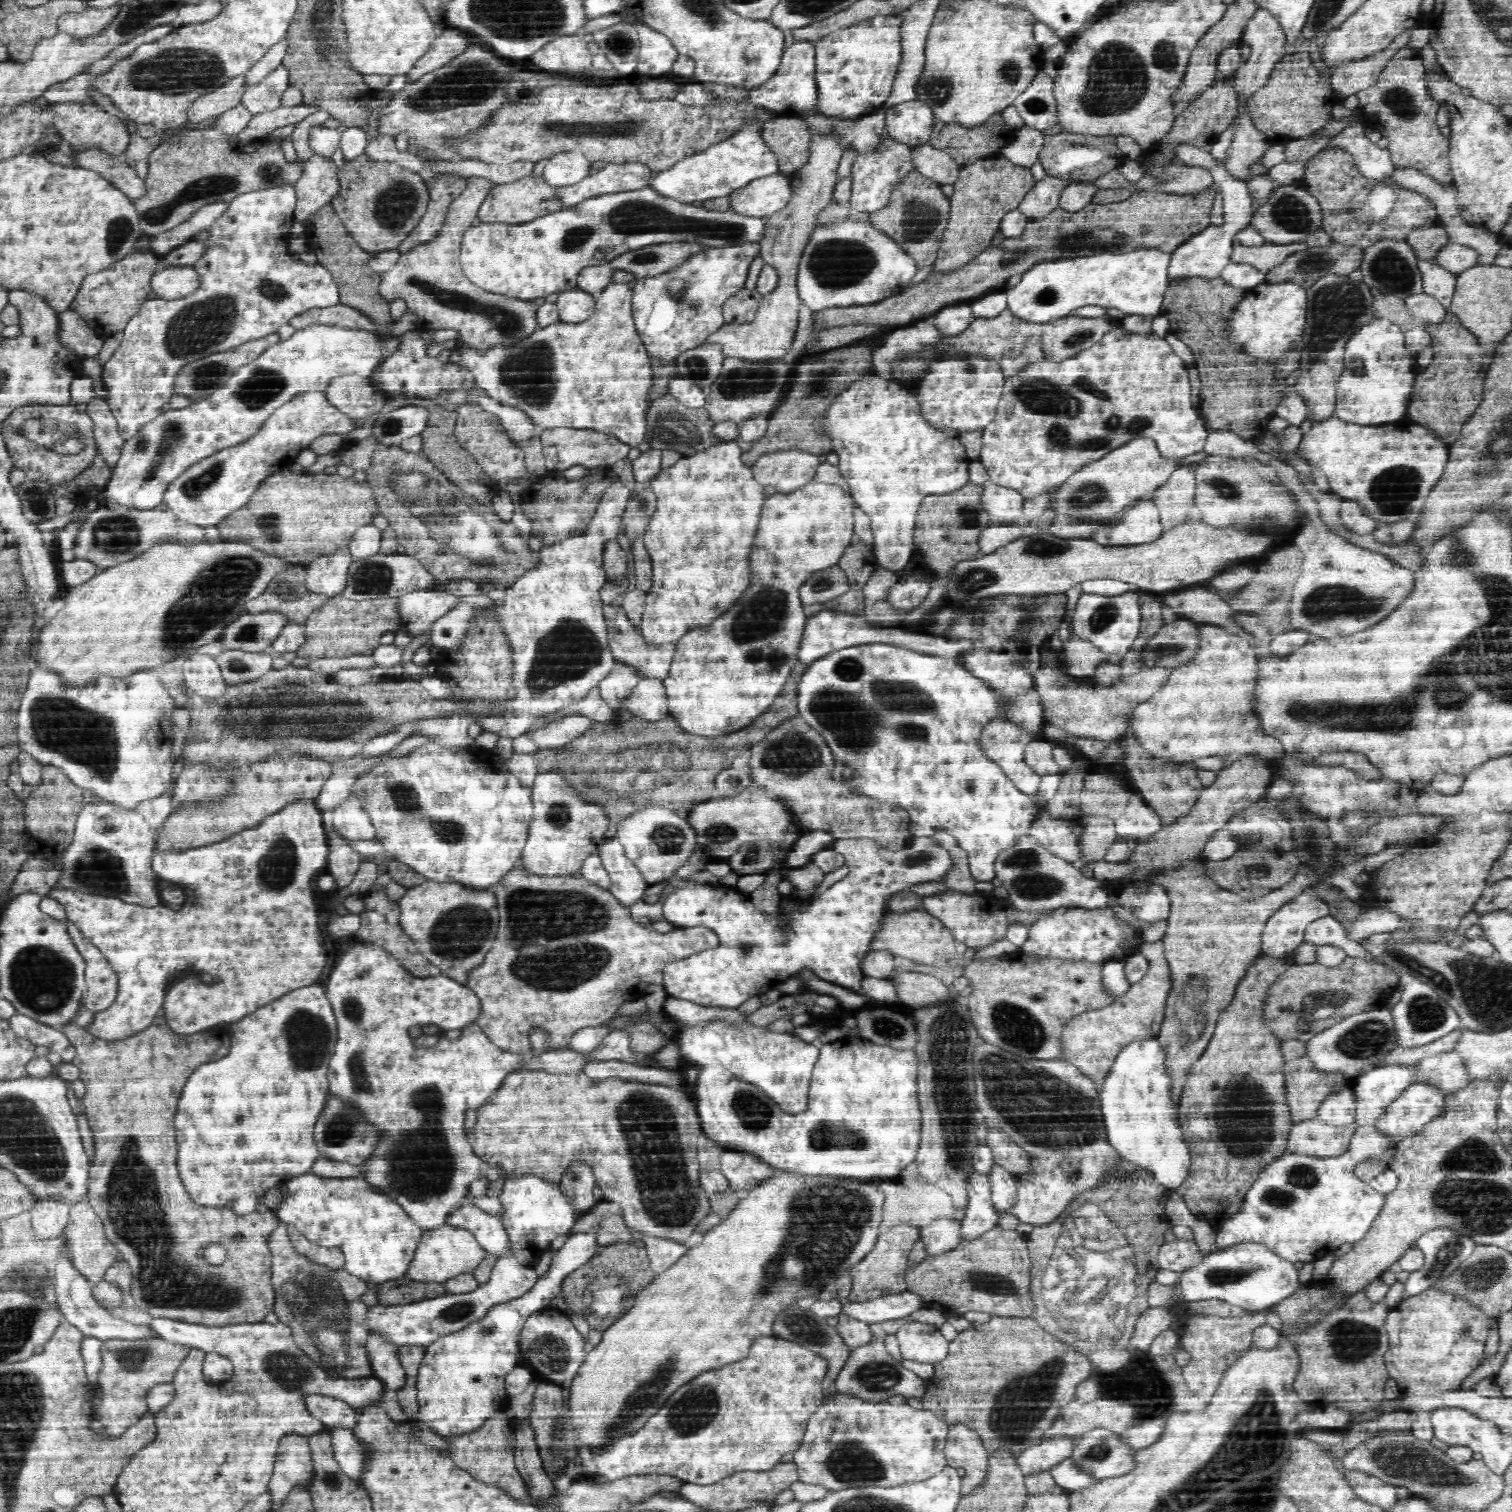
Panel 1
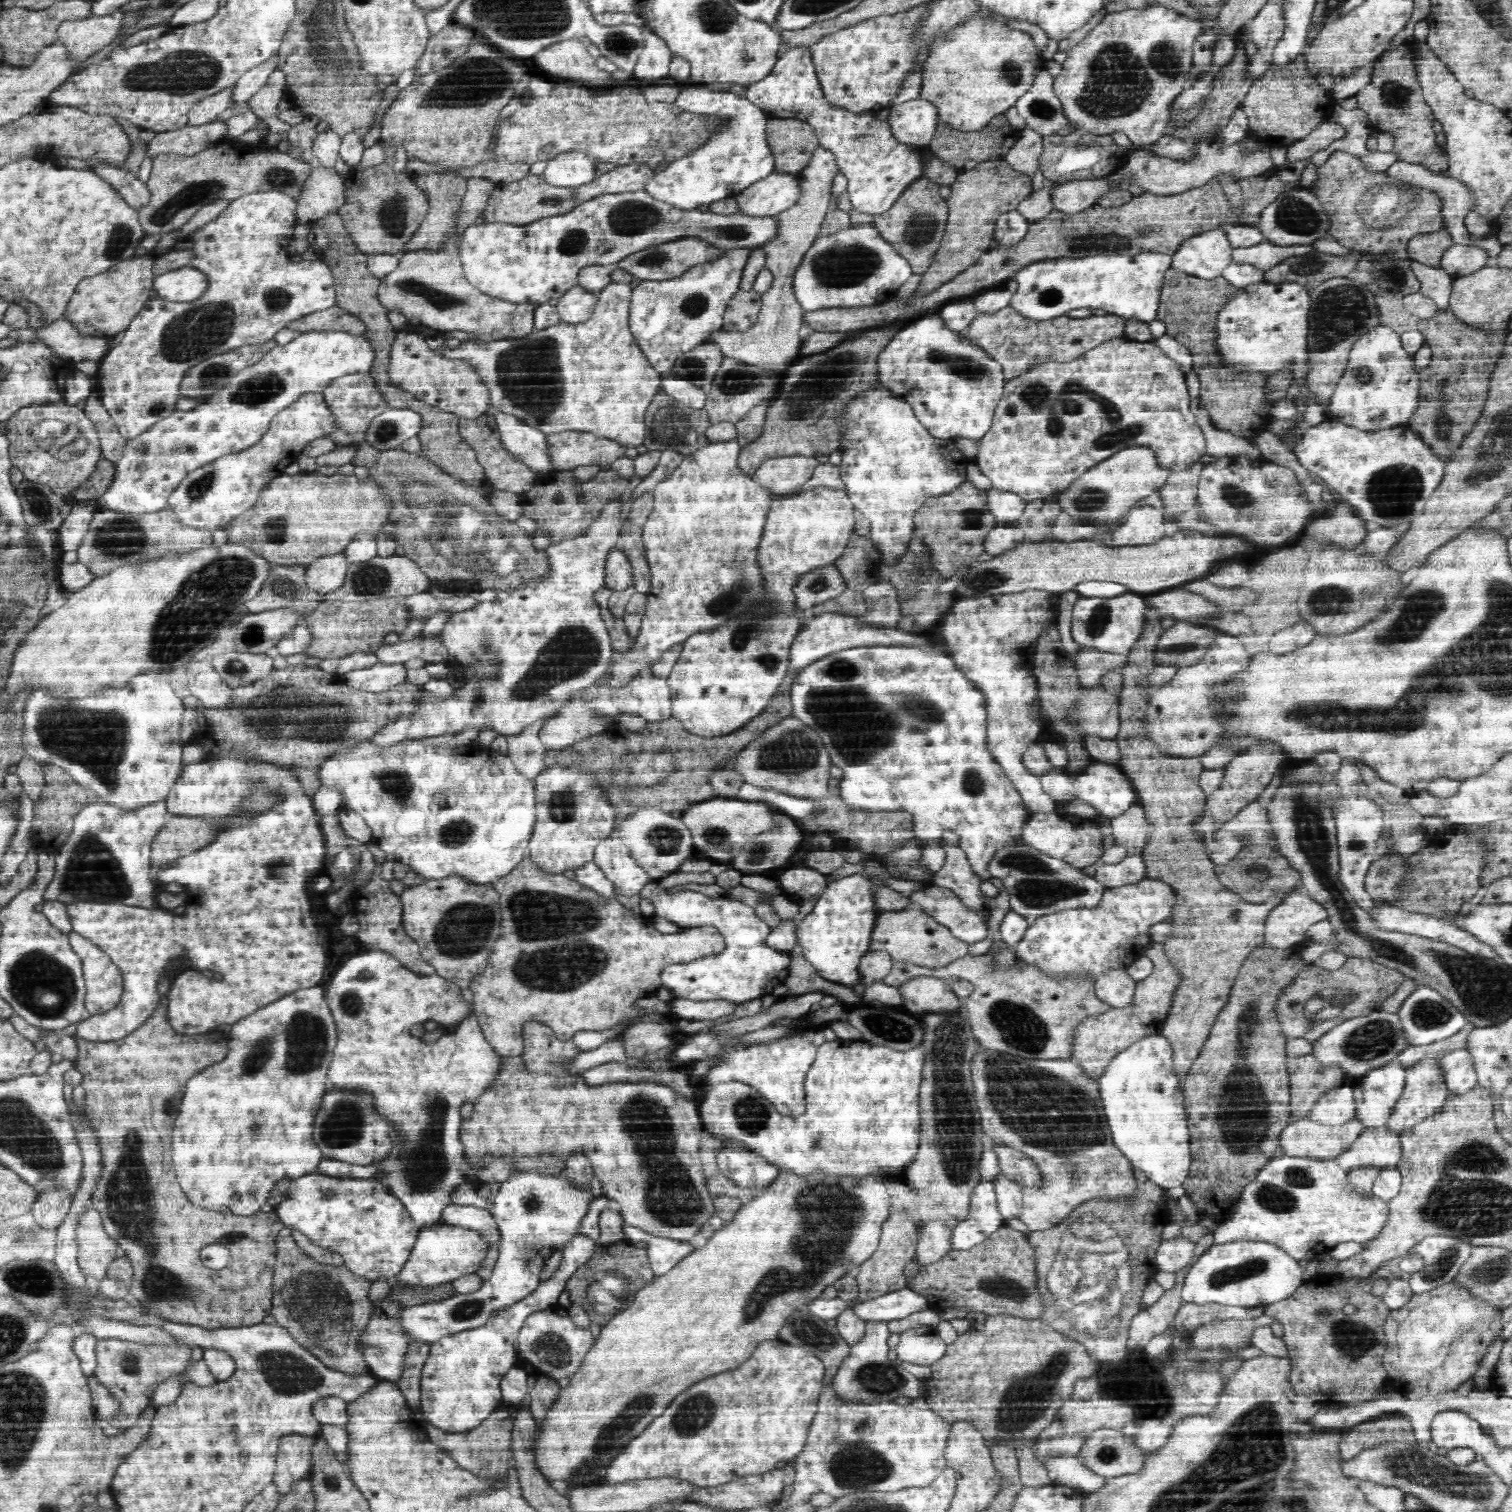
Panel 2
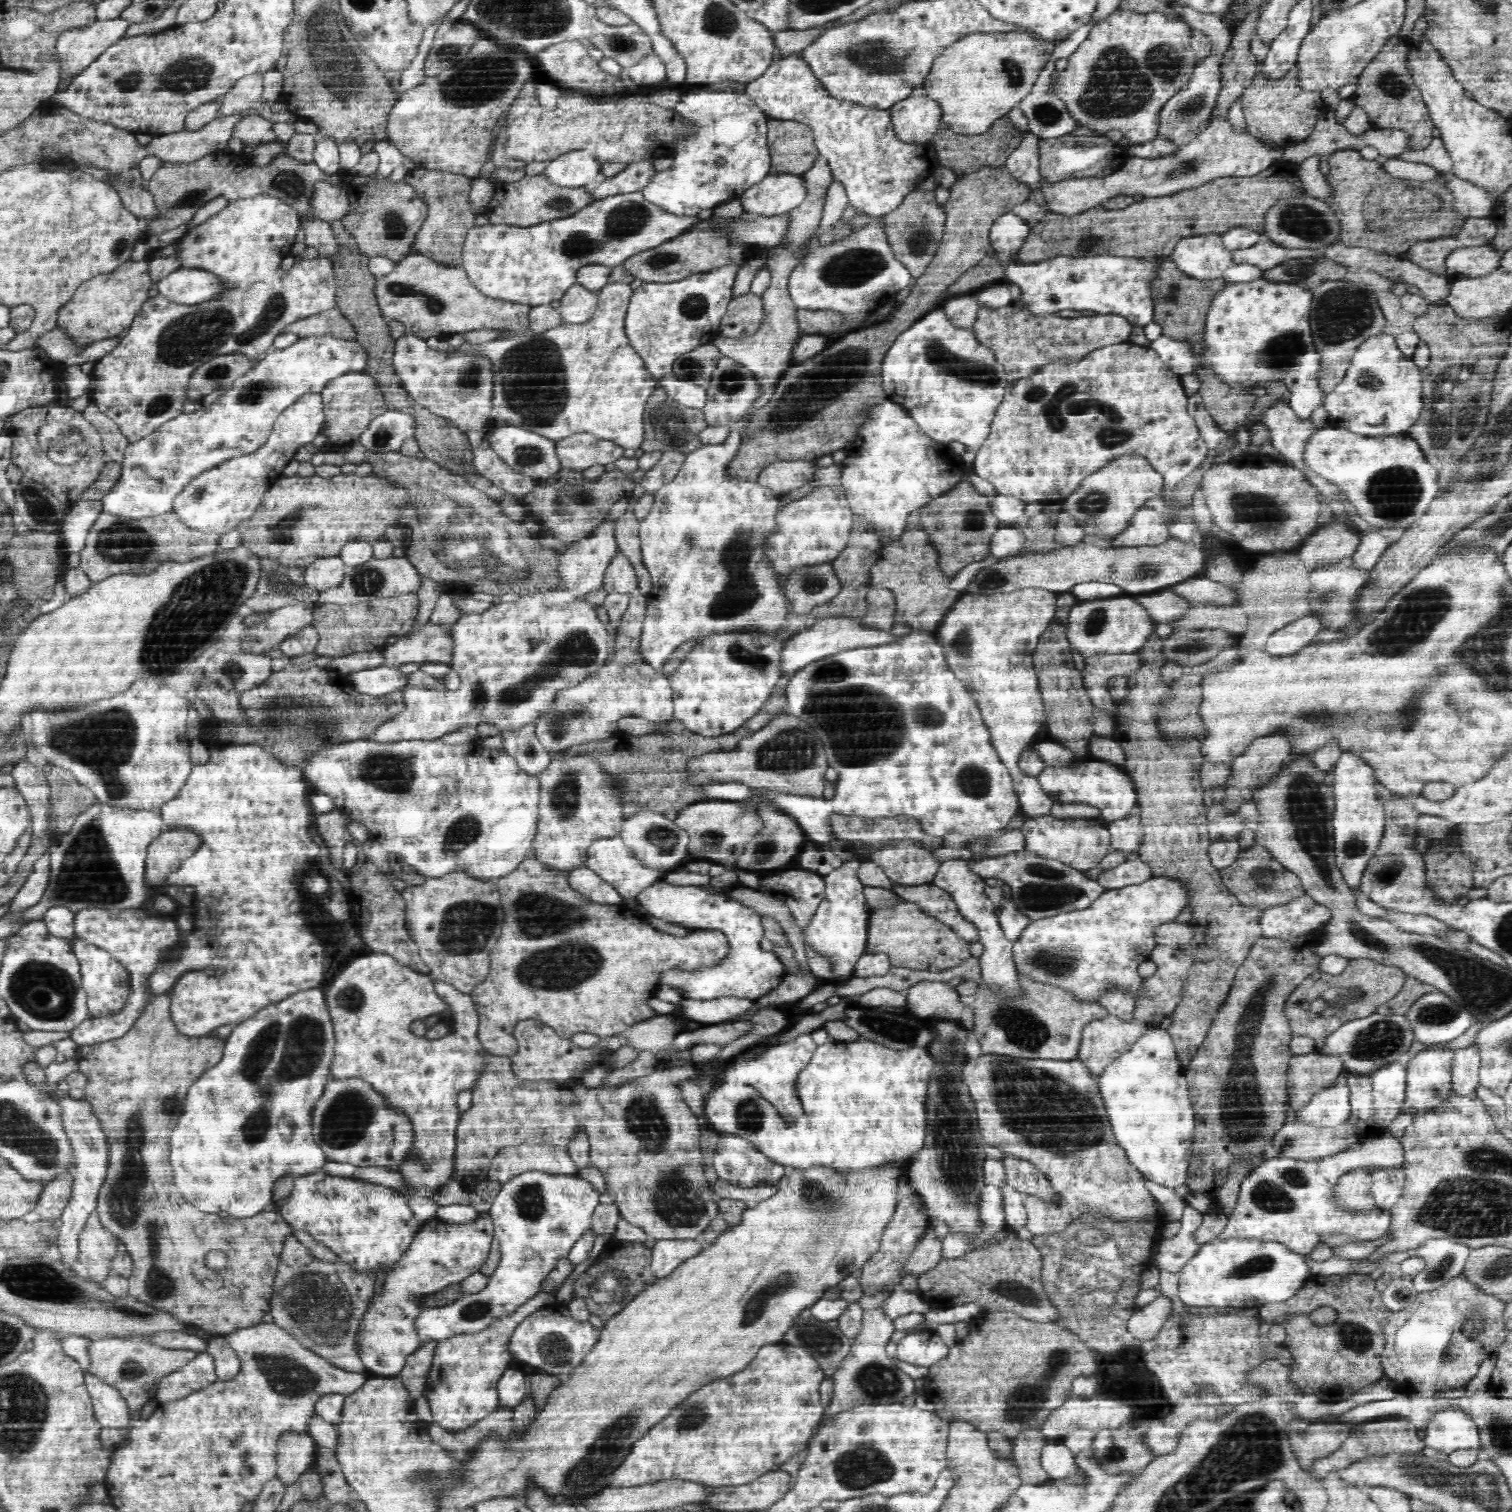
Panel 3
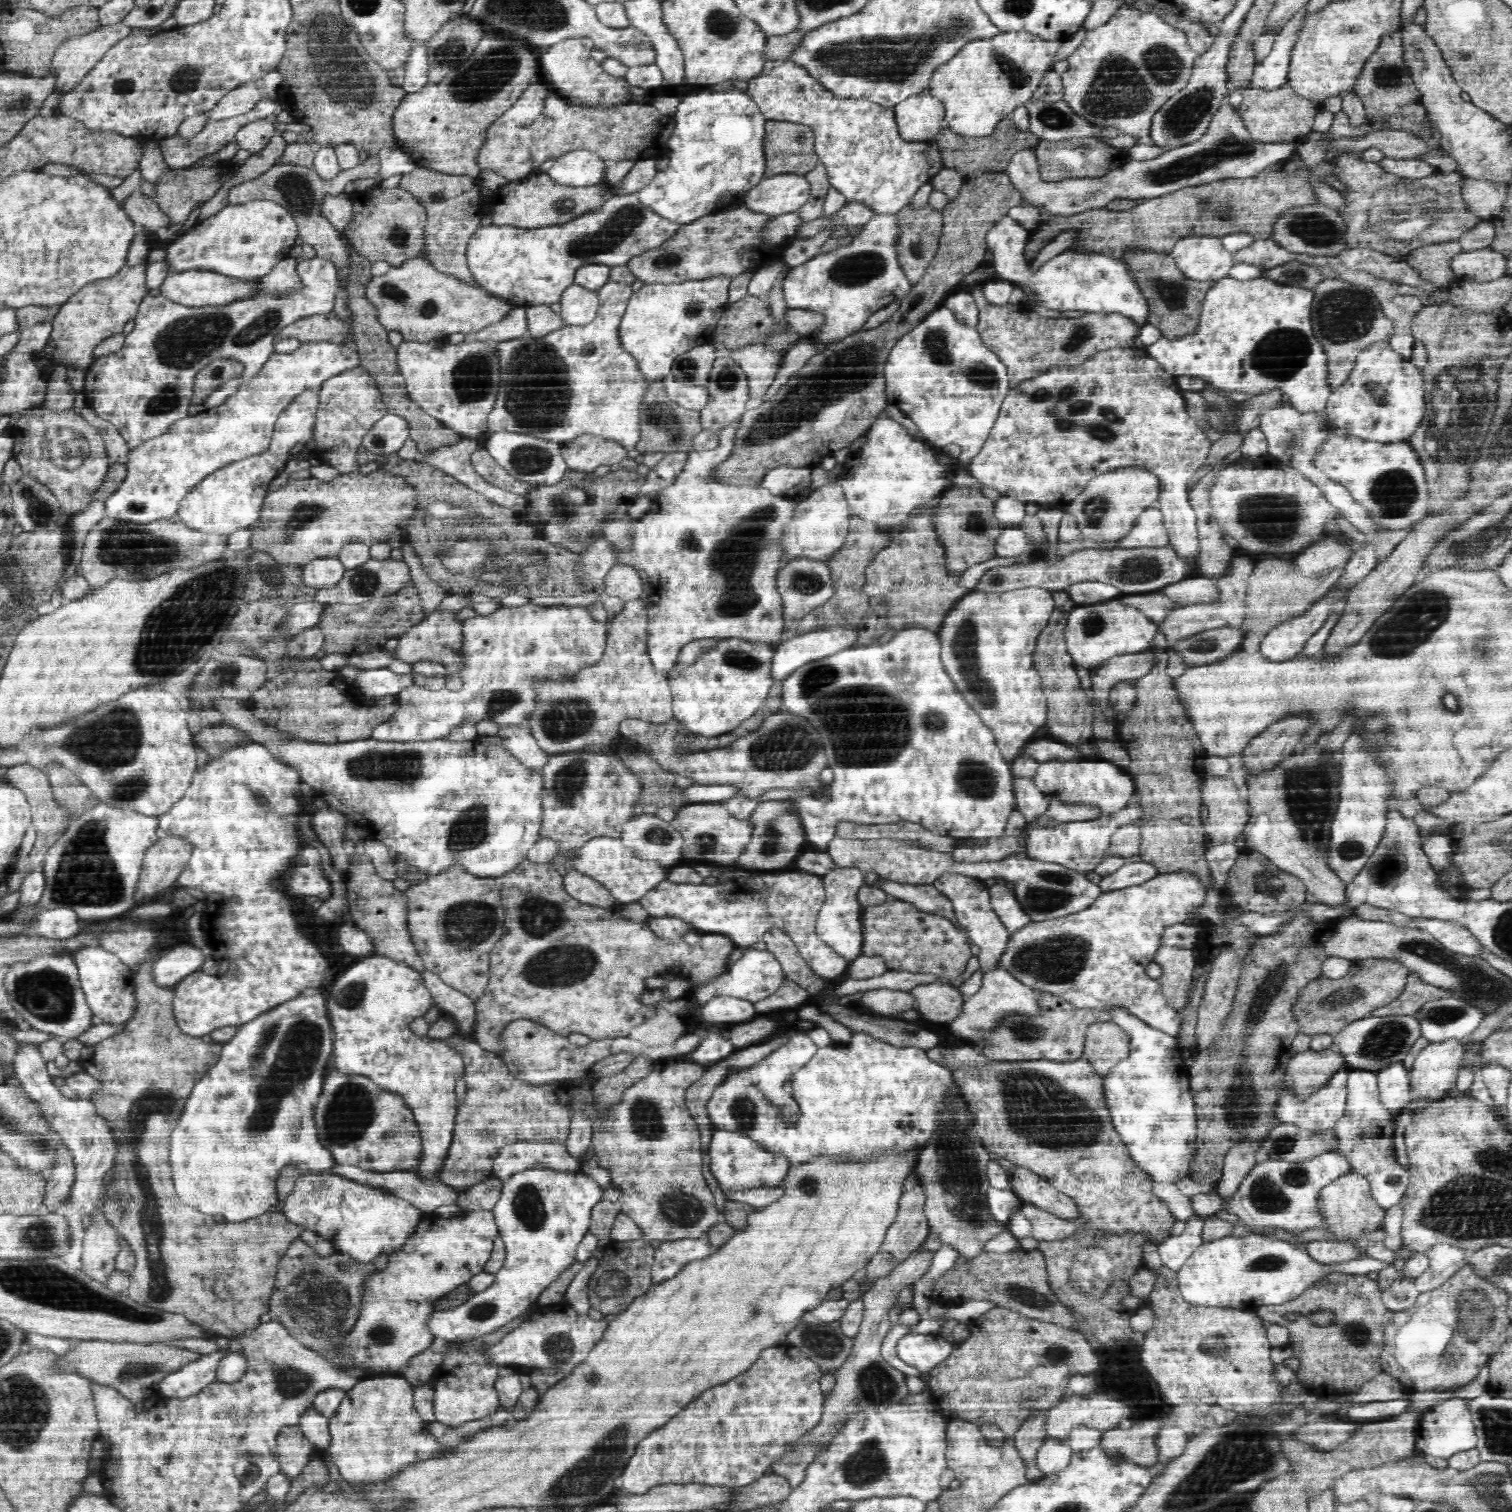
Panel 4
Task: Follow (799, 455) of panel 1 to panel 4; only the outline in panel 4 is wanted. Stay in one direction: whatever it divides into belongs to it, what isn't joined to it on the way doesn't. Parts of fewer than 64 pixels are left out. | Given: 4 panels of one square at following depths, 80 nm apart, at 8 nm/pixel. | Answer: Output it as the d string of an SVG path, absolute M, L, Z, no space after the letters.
M781 465L768 470L760 484L774 496L796 499L799 492L811 488L814 467L806 465Z

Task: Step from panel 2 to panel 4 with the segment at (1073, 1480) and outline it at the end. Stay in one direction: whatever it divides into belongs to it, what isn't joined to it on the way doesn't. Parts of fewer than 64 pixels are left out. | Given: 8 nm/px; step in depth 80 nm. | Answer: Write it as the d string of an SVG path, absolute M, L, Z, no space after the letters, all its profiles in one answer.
M1048 1439L1039 1450L1038 1468L1048 1476L1060 1476L1071 1464L1072 1450L1066 1440Z

